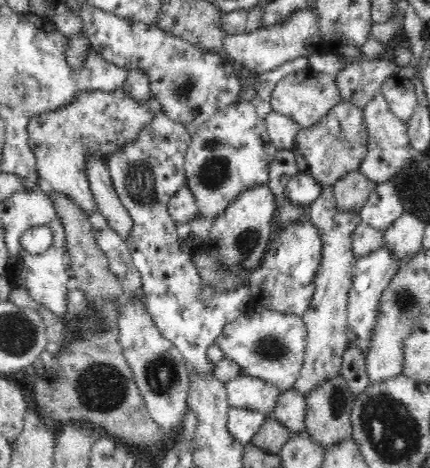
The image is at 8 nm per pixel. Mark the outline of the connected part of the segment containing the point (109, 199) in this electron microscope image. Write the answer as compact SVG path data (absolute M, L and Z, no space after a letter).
M91 154L87 161L86 175L88 175L89 187L93 192L98 209L108 221L110 228L126 239L132 232L133 220L119 199L108 166L98 154Z

